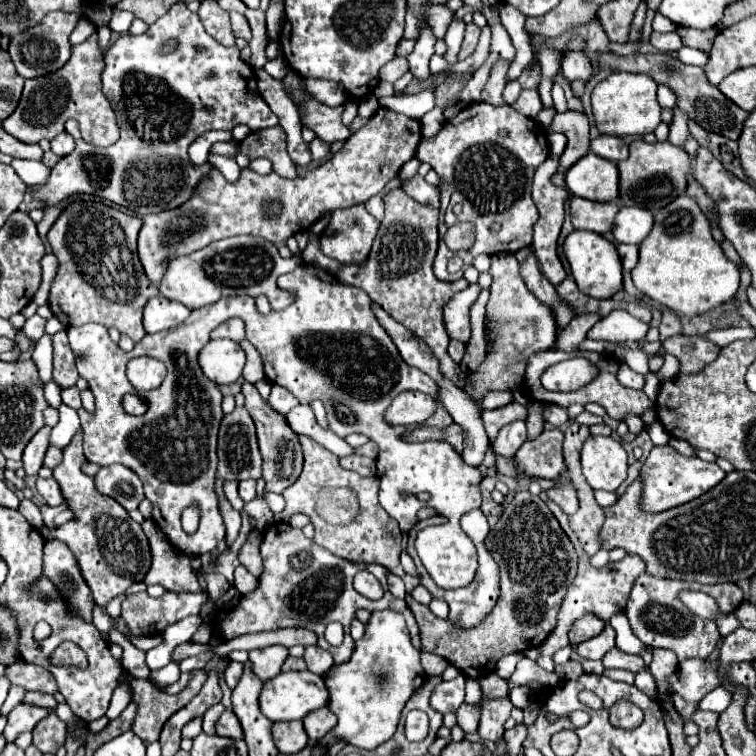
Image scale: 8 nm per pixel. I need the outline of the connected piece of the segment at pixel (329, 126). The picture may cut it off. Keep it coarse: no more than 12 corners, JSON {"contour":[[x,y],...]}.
{"contour":[[297,72],[281,80],[295,102],[301,126],[325,144],[349,138],[341,124],[345,104],[329,108],[309,98]]}

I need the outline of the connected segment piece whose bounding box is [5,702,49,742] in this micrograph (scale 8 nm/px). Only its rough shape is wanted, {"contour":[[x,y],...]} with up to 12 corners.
{"contour":[[19,702],[5,726],[7,742],[31,732],[47,708]]}

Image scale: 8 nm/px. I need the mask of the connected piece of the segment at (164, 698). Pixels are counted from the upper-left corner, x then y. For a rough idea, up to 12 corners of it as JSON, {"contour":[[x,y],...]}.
{"contour":[[195,670],[175,696],[149,680],[133,680],[137,716],[131,730],[155,742],[169,716],[201,690],[207,674]]}

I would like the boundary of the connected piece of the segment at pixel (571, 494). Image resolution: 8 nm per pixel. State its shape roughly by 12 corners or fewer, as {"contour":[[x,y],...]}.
{"contour":[[571,484],[547,490],[547,496],[563,512],[579,508],[577,492]]}

